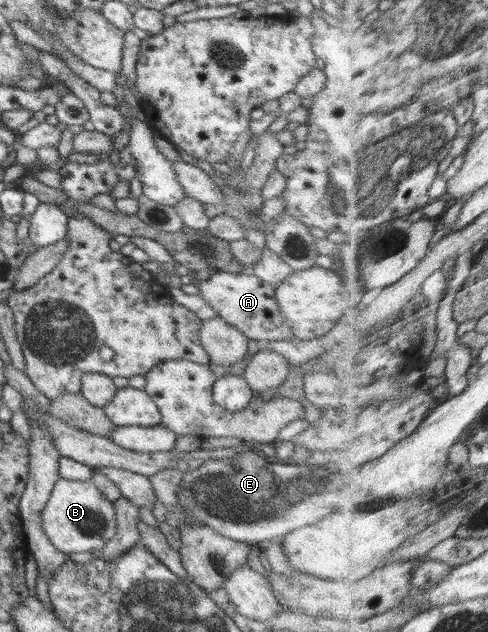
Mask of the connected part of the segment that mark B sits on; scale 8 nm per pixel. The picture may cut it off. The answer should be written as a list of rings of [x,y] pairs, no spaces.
[[[58,478],[54,484],[48,503],[40,512],[40,525],[48,541],[62,553],[90,551],[99,554],[104,544],[110,541],[116,530],[116,511],[113,503],[98,490],[92,481]]]

